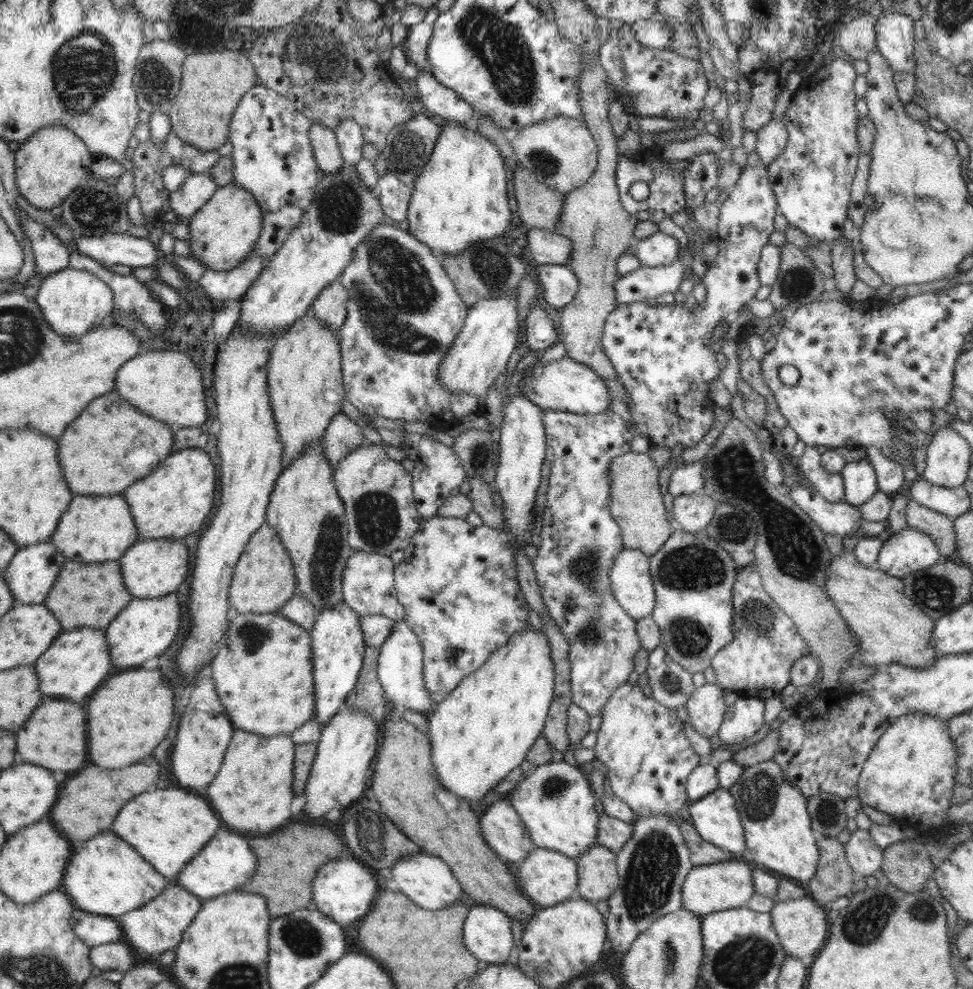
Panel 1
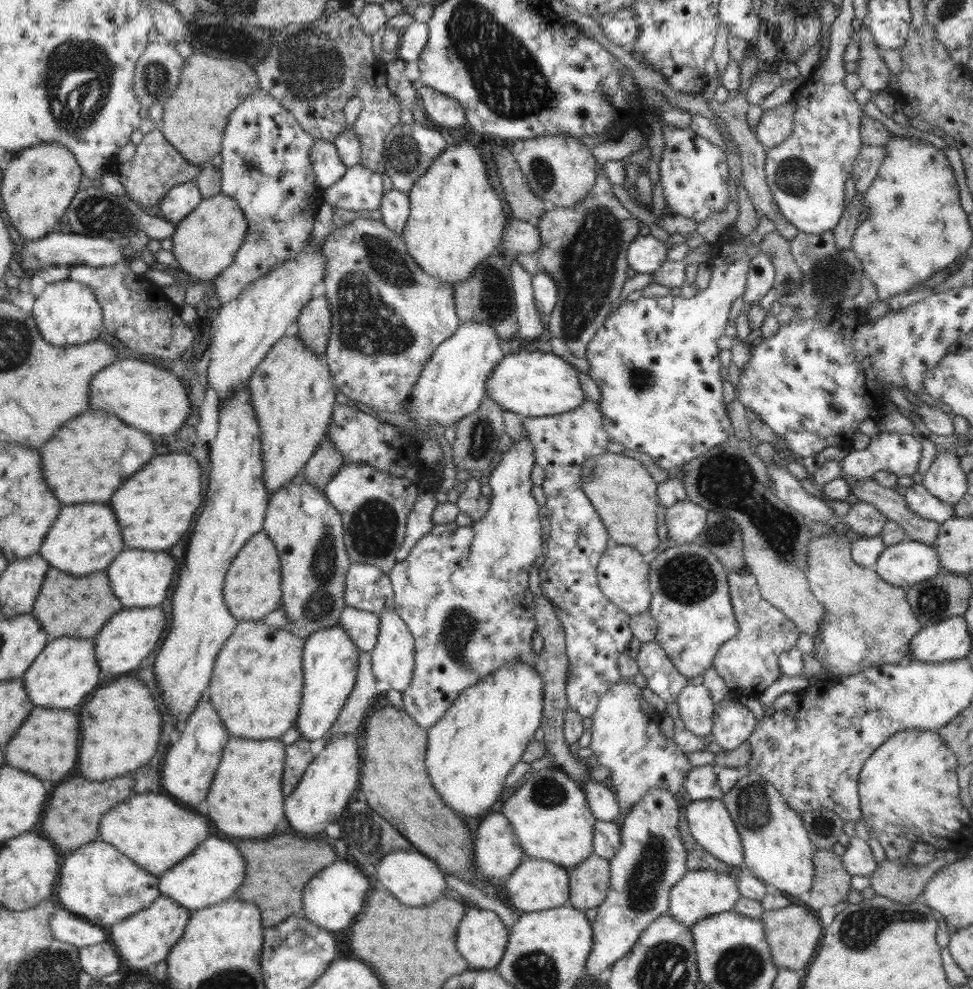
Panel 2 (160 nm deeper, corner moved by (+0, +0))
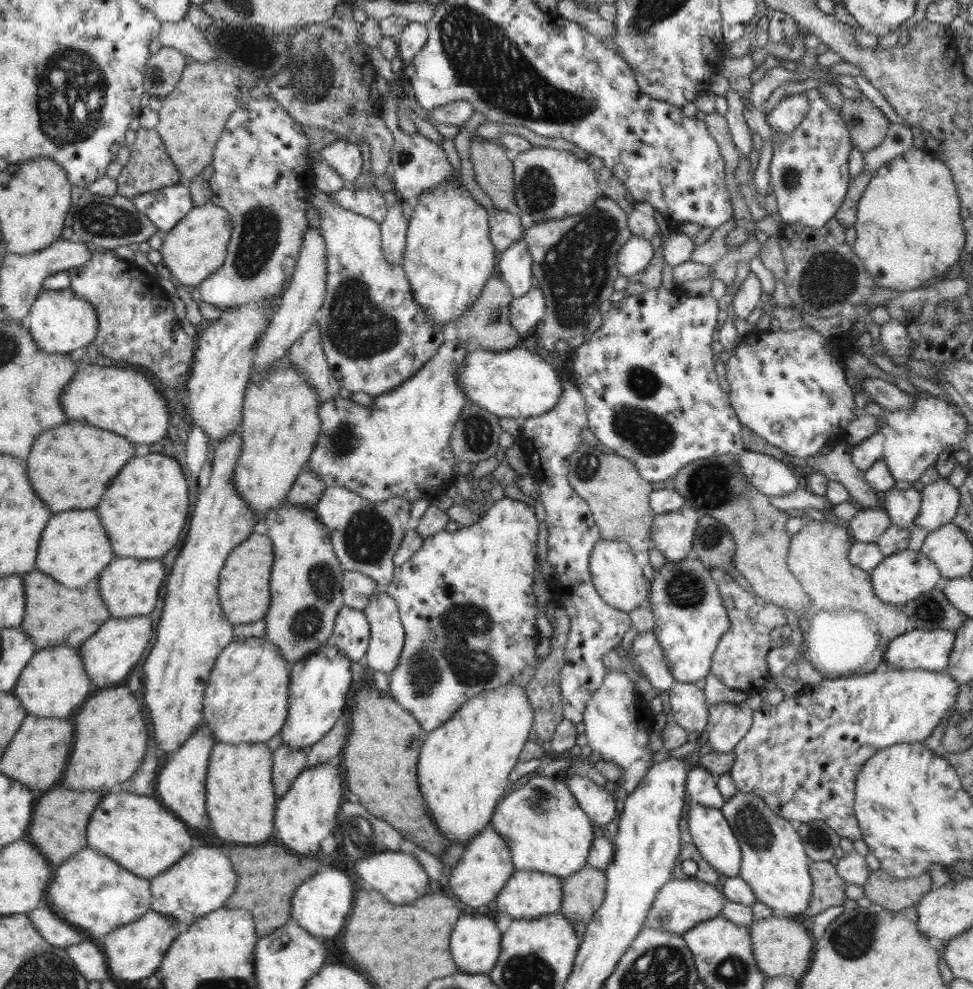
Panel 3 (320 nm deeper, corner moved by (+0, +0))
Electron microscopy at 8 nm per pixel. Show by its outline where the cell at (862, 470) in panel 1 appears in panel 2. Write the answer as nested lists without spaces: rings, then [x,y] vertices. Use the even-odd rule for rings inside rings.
[[[917,432],[902,435],[882,433],[873,435],[865,449],[854,449],[843,458],[841,461],[842,478],[846,482],[854,481],[854,484],[858,484],[858,481],[872,480],[875,472],[884,469],[893,472],[898,478],[903,476],[912,477],[917,472],[918,462],[920,462],[922,456],[922,438],[923,435]]]

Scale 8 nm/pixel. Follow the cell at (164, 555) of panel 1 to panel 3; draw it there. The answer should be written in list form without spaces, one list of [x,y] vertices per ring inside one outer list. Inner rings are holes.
[[[116,556],[97,578],[102,600],[113,618],[149,617],[158,604],[162,580],[166,576],[161,560],[122,558]]]

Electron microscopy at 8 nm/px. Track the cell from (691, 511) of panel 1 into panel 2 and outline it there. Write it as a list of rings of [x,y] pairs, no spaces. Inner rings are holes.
[[[690,500],[666,507],[667,536],[672,539],[672,544],[684,545],[696,542],[698,535],[706,526],[708,514],[706,509]]]

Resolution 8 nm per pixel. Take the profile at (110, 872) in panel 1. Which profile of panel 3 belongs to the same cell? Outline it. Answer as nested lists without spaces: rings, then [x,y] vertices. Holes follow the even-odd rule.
[[[86,846],[60,864],[56,872],[53,871],[43,905],[81,933],[94,936],[89,939],[98,941],[98,936],[138,920],[150,910],[151,900],[149,879],[128,872],[110,857]]]

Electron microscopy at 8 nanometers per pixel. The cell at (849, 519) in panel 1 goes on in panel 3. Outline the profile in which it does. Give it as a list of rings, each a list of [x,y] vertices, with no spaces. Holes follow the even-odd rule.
[[[743,450],[737,461],[742,475],[768,498],[792,494],[800,487],[792,468],[773,456]]]

